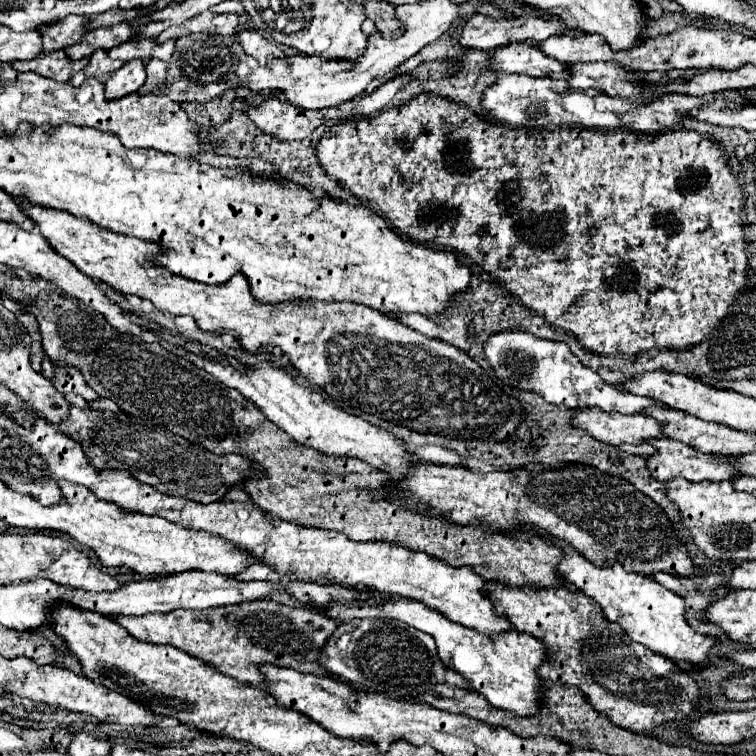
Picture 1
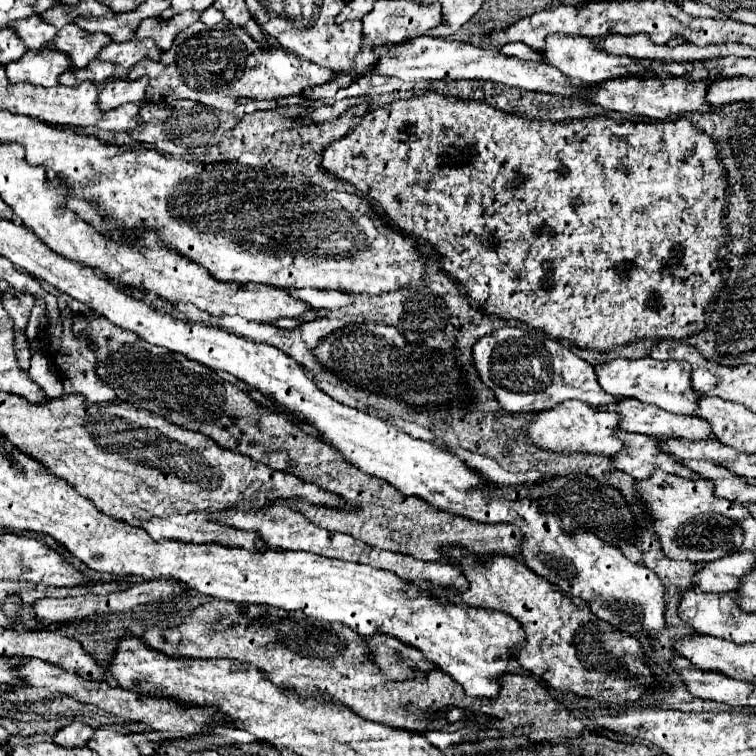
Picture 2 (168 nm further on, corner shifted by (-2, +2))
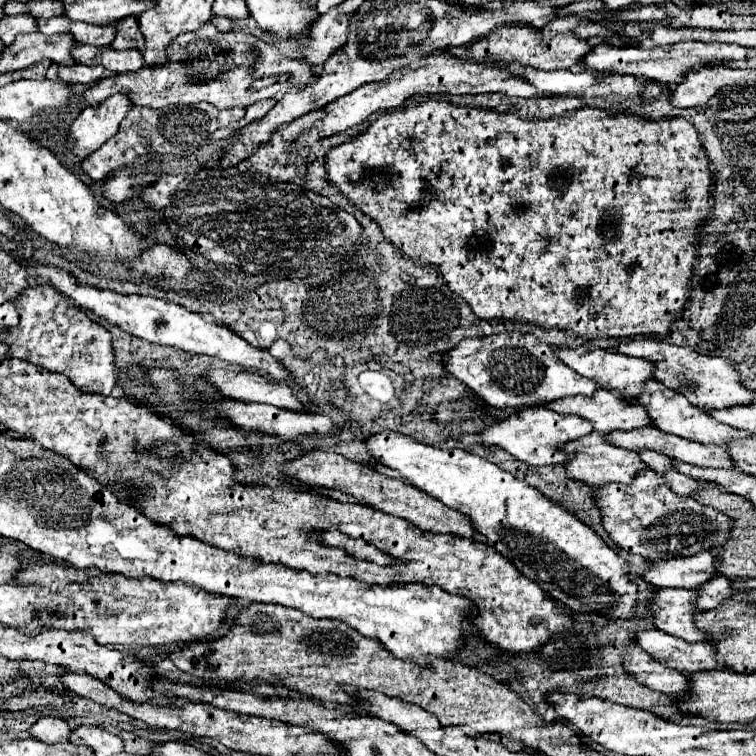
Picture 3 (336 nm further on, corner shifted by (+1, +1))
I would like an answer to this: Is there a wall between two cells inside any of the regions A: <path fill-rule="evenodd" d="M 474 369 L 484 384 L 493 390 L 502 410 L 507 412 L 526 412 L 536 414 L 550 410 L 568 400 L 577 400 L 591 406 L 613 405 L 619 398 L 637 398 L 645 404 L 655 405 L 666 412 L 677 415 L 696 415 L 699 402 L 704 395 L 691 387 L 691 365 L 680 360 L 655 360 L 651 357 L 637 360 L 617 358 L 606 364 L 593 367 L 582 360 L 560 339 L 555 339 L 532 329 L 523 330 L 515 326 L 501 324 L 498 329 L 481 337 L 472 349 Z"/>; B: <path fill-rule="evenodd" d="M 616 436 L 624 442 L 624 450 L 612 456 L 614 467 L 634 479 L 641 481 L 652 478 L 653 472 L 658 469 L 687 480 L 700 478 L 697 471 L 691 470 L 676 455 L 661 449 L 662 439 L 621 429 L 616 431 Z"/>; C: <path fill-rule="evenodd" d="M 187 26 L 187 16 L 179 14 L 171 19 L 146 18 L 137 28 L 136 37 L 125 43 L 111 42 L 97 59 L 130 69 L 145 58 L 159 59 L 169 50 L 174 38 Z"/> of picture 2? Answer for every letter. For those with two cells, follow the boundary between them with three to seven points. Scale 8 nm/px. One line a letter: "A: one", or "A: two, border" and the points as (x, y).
A: two, border (595, 367), (596, 378), (600, 385), (608, 393), (618, 398)
B: one
C: two, border (136, 37), (148, 37), (162, 51)

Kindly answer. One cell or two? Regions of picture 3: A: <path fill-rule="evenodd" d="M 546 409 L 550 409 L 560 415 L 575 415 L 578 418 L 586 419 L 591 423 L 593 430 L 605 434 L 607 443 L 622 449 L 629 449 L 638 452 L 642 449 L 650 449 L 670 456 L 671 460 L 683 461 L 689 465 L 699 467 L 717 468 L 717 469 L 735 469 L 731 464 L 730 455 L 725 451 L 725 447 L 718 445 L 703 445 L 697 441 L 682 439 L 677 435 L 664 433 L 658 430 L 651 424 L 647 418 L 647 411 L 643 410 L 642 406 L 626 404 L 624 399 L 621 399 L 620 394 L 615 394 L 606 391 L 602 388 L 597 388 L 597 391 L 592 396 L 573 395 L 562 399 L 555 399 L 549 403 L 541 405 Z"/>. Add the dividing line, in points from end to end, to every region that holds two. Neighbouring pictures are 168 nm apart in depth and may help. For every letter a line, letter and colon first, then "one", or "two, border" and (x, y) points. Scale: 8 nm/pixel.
A: two, border (651, 425), (638, 426), (627, 430), (616, 428), (605, 434)

